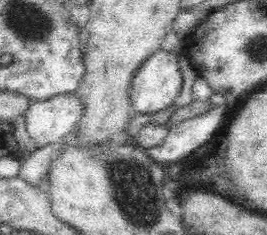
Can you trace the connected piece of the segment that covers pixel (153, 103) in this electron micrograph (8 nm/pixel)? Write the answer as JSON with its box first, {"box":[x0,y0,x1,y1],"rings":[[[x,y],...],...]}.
{"box":[128,48,182,114],"rings":[[[163,48],[150,54],[134,72],[130,79],[128,97],[130,97],[130,110],[133,114],[156,114],[170,107],[182,92],[182,74],[177,58],[180,53],[167,52]]]}

